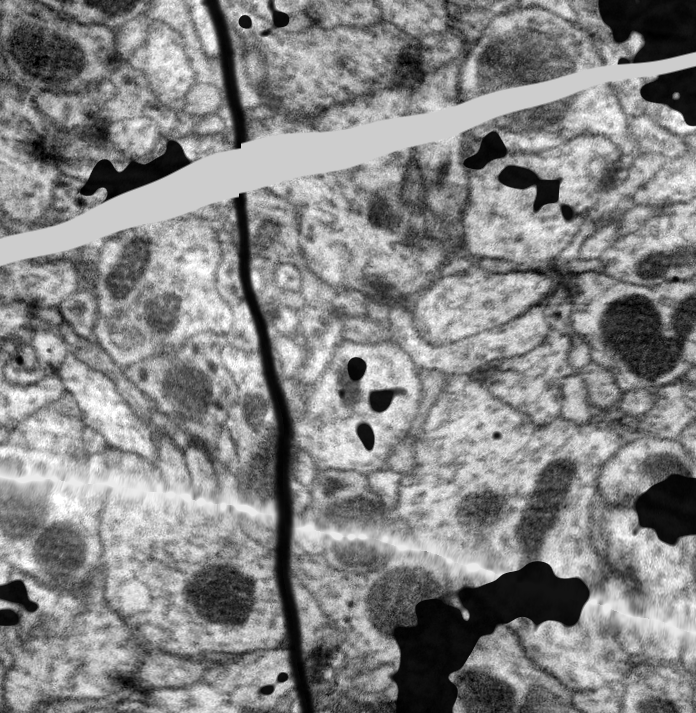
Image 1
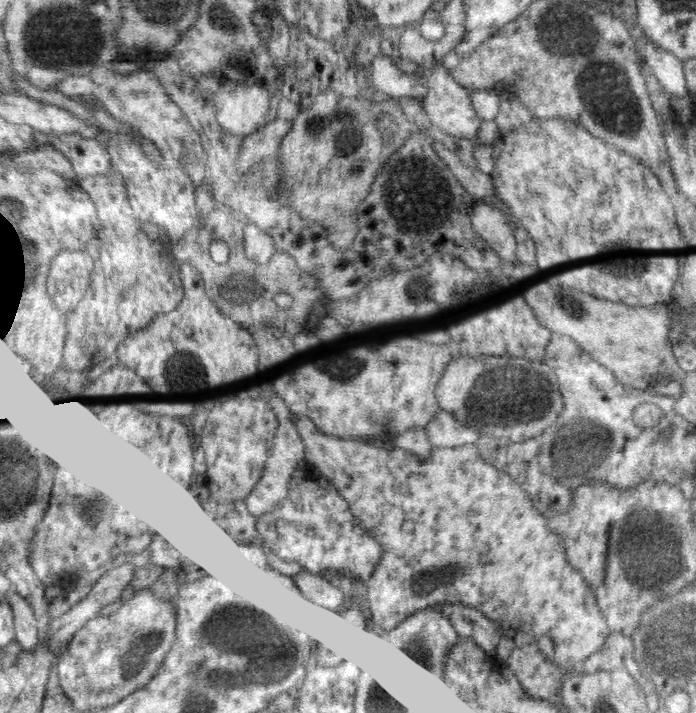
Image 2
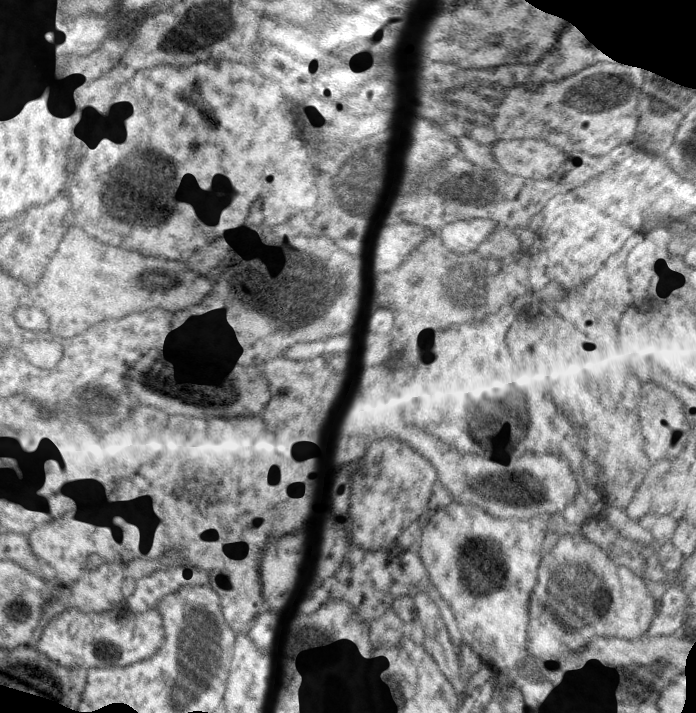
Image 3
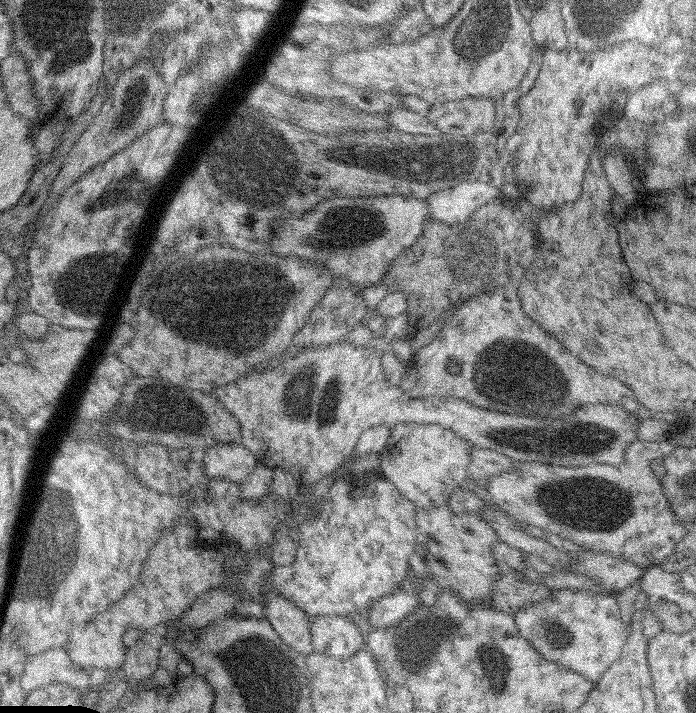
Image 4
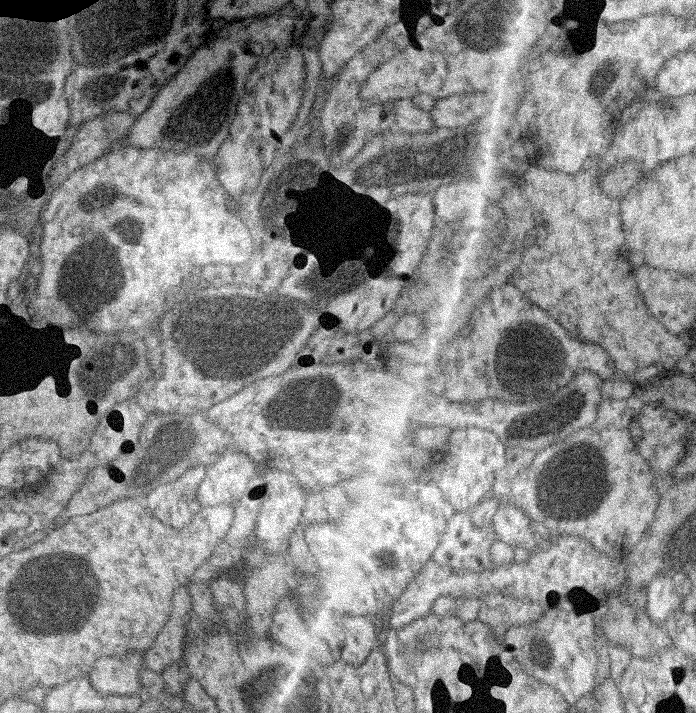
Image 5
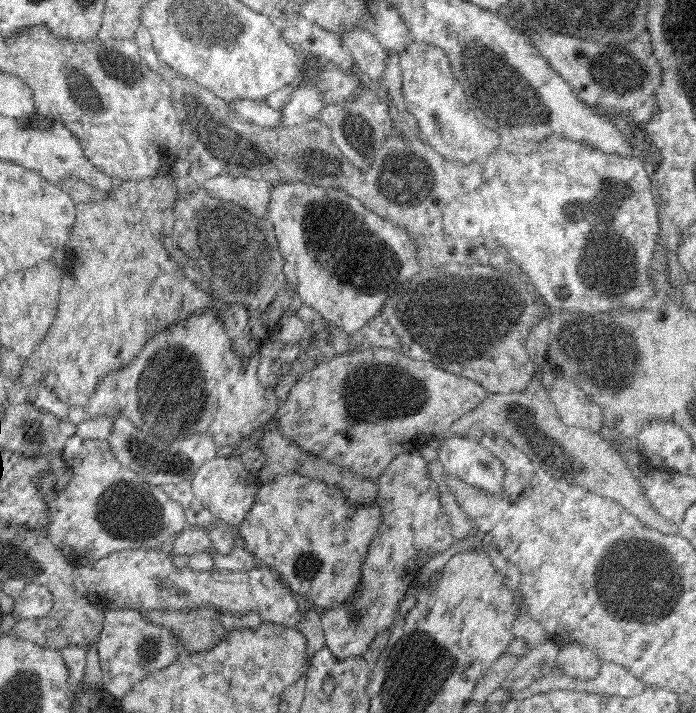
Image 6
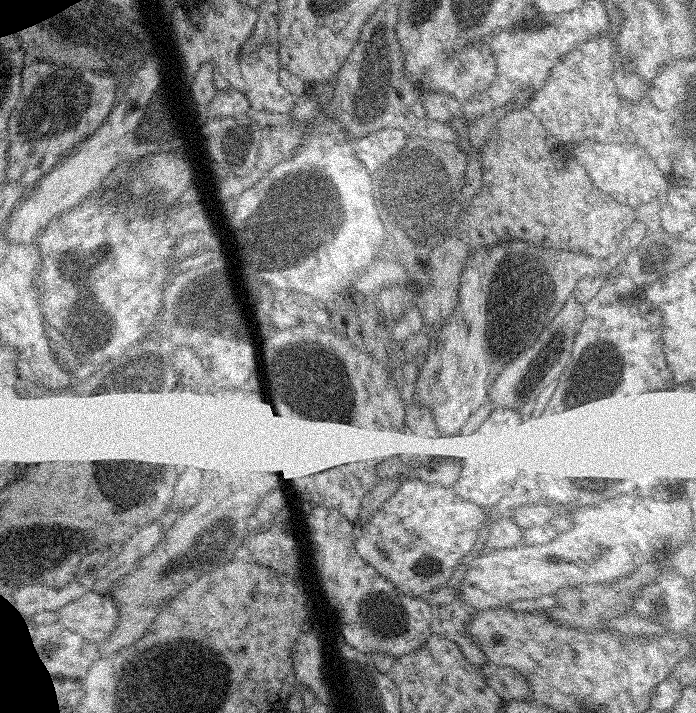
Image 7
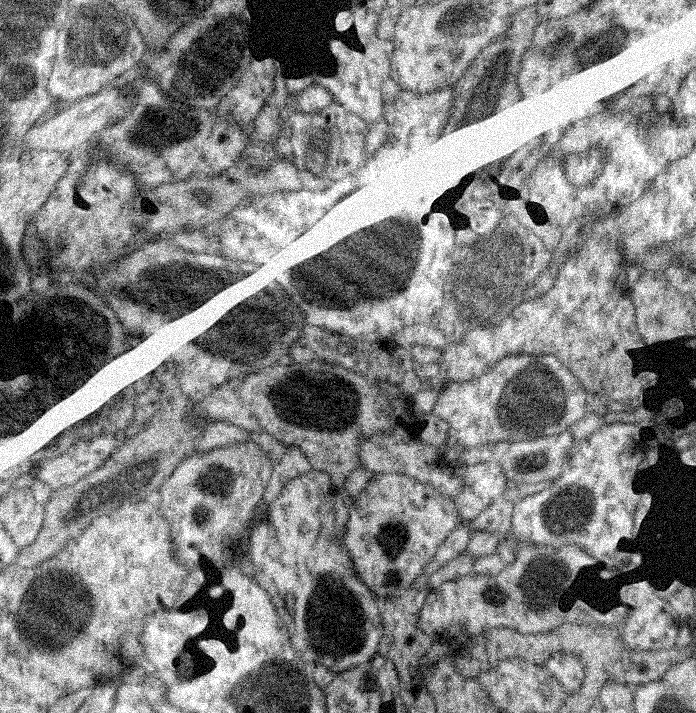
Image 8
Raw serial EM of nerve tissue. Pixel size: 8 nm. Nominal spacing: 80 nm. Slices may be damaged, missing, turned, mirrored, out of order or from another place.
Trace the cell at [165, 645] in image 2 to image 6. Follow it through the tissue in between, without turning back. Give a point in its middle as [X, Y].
[131, 648]

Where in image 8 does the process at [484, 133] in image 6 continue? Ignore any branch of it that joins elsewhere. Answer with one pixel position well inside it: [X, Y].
[244, 102]

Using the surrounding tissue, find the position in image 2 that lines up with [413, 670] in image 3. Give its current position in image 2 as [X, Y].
[121, 626]

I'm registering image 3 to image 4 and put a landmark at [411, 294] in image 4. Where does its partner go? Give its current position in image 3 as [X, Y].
[404, 318]

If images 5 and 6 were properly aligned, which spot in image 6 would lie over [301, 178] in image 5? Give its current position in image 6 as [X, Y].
[396, 160]

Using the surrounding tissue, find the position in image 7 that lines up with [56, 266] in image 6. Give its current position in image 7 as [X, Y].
[579, 151]

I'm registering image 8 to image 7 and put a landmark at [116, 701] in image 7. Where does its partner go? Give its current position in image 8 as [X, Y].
[13, 610]

